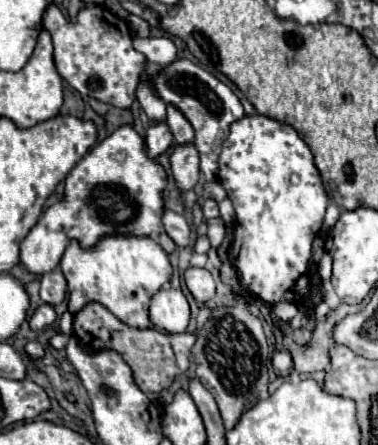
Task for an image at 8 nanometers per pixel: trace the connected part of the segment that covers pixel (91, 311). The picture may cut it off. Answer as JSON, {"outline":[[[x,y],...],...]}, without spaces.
{"outline":[[[94,301],[88,303],[84,309],[80,309],[74,315],[74,335],[84,341],[88,351],[116,349],[126,359],[126,363],[132,367],[136,385],[144,393],[160,393],[162,389],[168,389],[172,385],[172,381],[180,373],[180,369],[176,365],[168,335],[164,333],[164,339],[154,339],[150,331],[156,331],[156,329],[134,329],[134,327],[118,321],[104,305],[94,303]]]}

